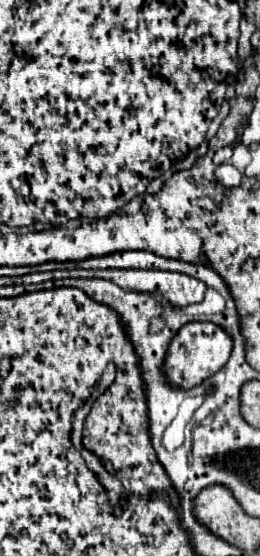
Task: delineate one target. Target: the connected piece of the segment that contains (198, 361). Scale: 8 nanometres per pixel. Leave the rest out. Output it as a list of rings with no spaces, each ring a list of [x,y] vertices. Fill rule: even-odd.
[[[198,321],[188,323],[178,331],[178,335],[172,339],[172,343],[166,351],[166,359],[164,359],[166,381],[172,387],[192,389],[192,387],[200,385],[206,377],[220,371],[222,365],[228,361],[230,351],[232,351],[232,339],[222,327],[218,327],[214,323],[198,323]]]

